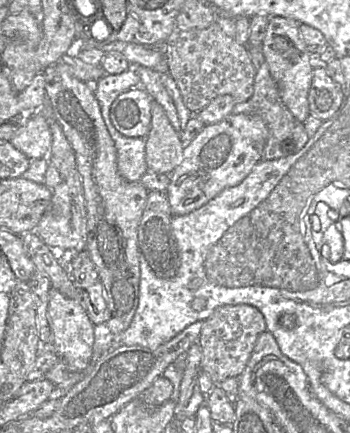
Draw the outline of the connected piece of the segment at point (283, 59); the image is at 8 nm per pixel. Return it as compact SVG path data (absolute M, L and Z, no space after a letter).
M281 16L270 17L262 48L282 100L291 113L299 121L304 122L310 114L308 94L316 61L306 48L299 26L300 24L292 19Z

